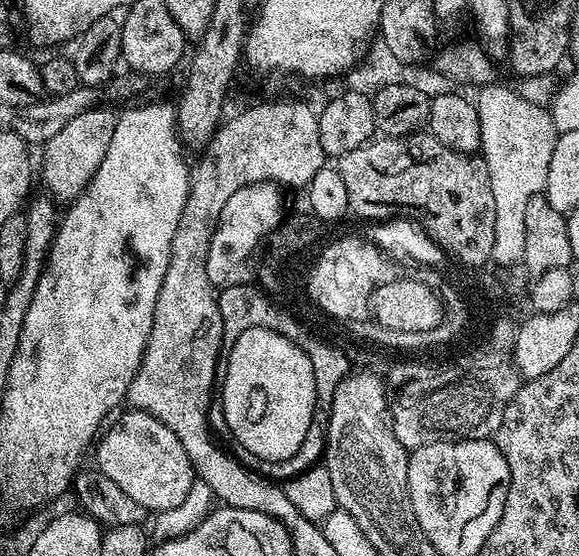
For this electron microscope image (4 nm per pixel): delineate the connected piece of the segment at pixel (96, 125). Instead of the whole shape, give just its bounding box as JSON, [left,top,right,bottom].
[43,107,116,203]

